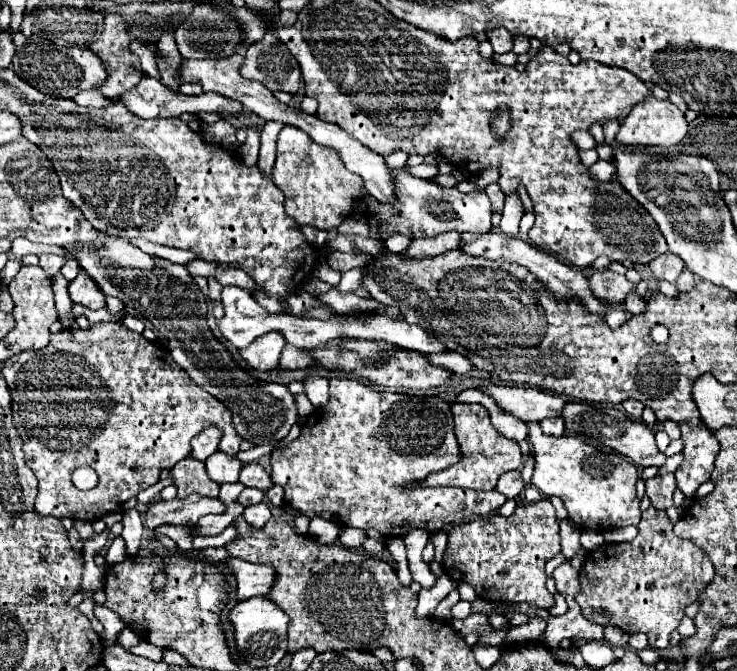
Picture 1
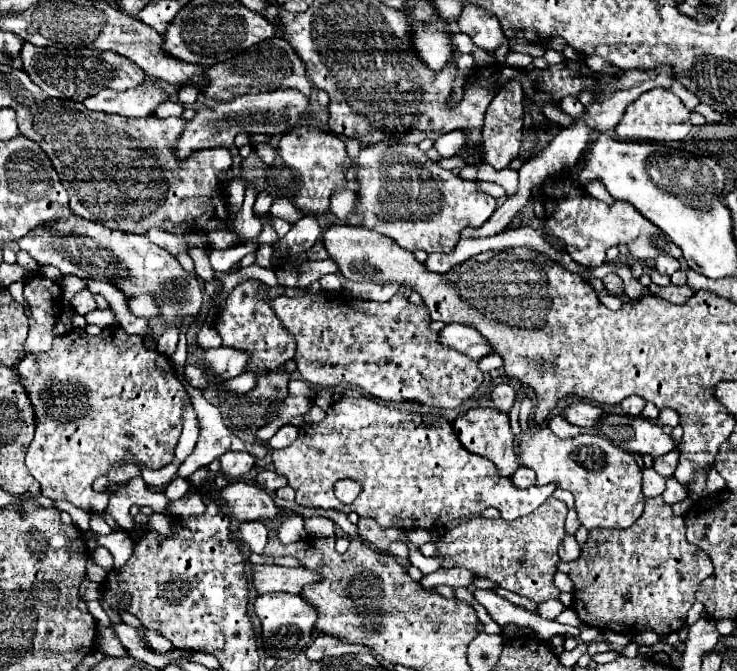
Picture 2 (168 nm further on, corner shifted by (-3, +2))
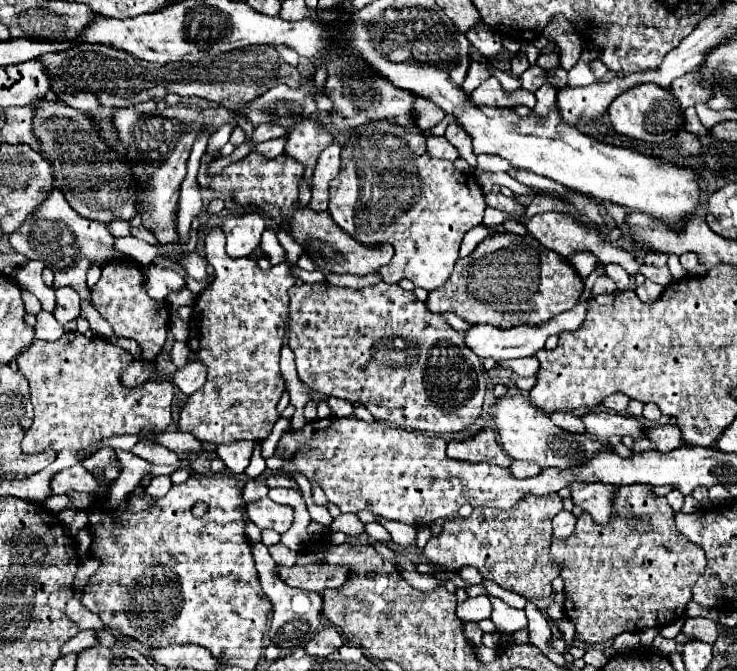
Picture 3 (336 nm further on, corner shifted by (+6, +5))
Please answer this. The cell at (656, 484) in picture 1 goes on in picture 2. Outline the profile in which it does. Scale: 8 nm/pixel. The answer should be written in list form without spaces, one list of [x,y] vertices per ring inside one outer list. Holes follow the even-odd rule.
[[[668,478],[668,484],[666,484],[666,490],[664,490],[662,498],[664,498],[666,504],[676,504],[680,500],[686,500],[688,492],[682,488],[682,484],[678,484],[678,480]]]

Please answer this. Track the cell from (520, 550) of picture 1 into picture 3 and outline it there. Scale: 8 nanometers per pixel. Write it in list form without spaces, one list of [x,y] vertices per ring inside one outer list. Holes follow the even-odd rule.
[[[557,493],[541,497],[525,497],[509,511],[475,509],[471,517],[453,517],[443,523],[443,531],[433,535],[421,549],[427,563],[445,571],[455,571],[463,565],[479,569],[485,579],[495,581],[507,591],[523,595],[527,601],[545,599],[551,591],[551,581],[559,575],[559,567],[549,557],[551,521],[563,509]]]

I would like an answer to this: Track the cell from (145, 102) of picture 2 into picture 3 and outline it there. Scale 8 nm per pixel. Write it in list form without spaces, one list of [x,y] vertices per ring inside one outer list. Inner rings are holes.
[[[75,93],[75,95],[61,95],[61,101],[65,101],[67,105],[83,111],[83,113],[91,113],[101,109],[99,97],[95,93]]]

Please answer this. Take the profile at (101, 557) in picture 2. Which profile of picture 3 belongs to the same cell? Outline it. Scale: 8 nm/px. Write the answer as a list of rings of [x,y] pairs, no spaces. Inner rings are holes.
[[[115,451],[121,465],[123,465],[123,471],[121,475],[115,479],[115,485],[113,489],[109,491],[109,497],[107,497],[107,503],[113,507],[113,503],[121,503],[125,499],[127,493],[131,493],[143,479],[143,475],[169,475],[171,471],[177,471],[179,465],[153,465],[133,453],[127,453],[127,451]]]

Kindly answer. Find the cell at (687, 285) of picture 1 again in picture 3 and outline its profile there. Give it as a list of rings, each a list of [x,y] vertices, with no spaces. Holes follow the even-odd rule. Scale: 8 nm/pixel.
[[[643,265],[643,267],[641,267],[641,273],[643,273],[647,279],[651,279],[653,283],[659,283],[659,285],[663,285],[663,287],[667,287],[667,285],[673,281],[667,267],[647,267],[647,265]]]

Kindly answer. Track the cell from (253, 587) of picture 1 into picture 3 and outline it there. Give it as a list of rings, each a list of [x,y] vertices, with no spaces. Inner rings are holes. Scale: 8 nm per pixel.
[[[283,565],[277,567],[279,569],[279,577],[283,577],[283,581],[291,587],[299,587],[305,591],[315,591],[321,593],[323,589],[329,587],[339,587],[343,585],[343,581],[347,579],[349,569],[339,567],[339,565],[293,565],[289,569],[285,569]]]

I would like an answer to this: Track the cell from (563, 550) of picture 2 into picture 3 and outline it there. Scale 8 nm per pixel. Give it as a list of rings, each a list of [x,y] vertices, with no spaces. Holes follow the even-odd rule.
[[[561,511],[553,519],[553,539],[567,539],[575,529],[575,517],[571,511]]]

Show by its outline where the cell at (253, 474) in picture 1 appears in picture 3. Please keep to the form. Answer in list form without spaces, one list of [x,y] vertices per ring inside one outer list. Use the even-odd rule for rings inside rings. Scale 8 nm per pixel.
[[[271,473],[271,475],[267,477],[265,485],[267,485],[267,487],[293,487],[293,489],[299,489],[297,483],[295,483],[295,479],[285,477],[283,473]]]

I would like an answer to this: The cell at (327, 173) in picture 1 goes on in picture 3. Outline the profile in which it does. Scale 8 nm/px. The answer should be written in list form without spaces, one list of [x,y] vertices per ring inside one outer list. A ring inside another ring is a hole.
[[[303,119],[291,129],[287,137],[285,153],[297,159],[303,167],[313,169],[317,165],[317,157],[321,155],[321,151],[333,141],[335,141],[333,135],[319,121]]]

